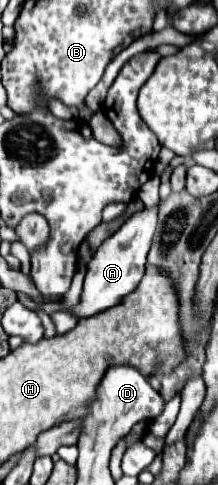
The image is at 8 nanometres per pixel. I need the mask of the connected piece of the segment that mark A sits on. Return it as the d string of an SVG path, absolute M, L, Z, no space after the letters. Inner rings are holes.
M159 204L152 208L144 208L143 211L135 213L131 219L127 219L119 231L115 231L109 239L103 241L103 245L97 249L93 259L87 265L85 285L81 293L81 301L75 307L63 307L53 305L53 311L65 311L71 313L77 321L85 317L93 317L101 311L107 311L121 303L125 295L129 295L137 283L141 281L141 275L145 273L145 259L151 247L151 239L155 233L155 225L158 223Z

